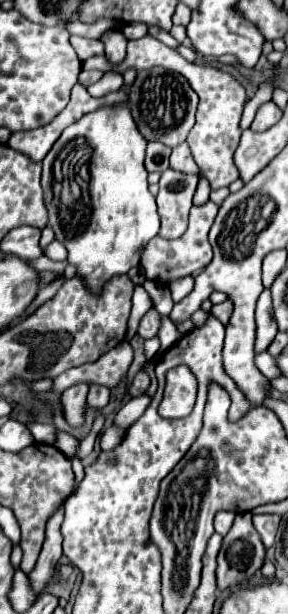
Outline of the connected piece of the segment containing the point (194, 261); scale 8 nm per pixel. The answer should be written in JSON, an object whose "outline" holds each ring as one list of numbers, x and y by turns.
{"outline":[[211,200,203,206,193,206,191,208,191,214,189,214,189,226,185,230,185,234,177,240,165,240,161,236,155,236,143,250,143,256,141,256,141,264,147,268,147,272,153,272,155,276,147,276,155,282,159,280,165,280,165,284,169,284,171,280,175,278,183,278,183,276,191,276,191,274,197,274,199,270,203,270,203,266,207,266,213,258,213,252,211,252,211,244,207,240,207,234,211,230,211,224,217,216,217,210,219,206,213,204]]}

